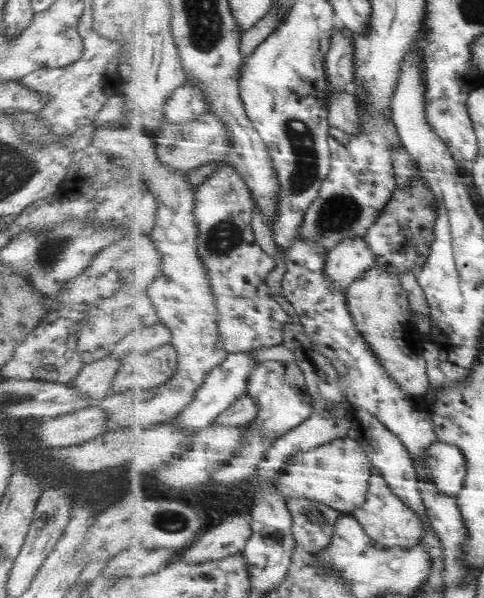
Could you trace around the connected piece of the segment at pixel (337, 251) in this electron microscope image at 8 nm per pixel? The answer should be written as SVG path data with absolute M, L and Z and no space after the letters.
M365 236L357 238L348 238L339 246L336 246L328 254L327 271L328 276L332 278L332 282L336 282L338 286L343 286L344 290L351 288L369 269L376 264L376 254L368 243Z

